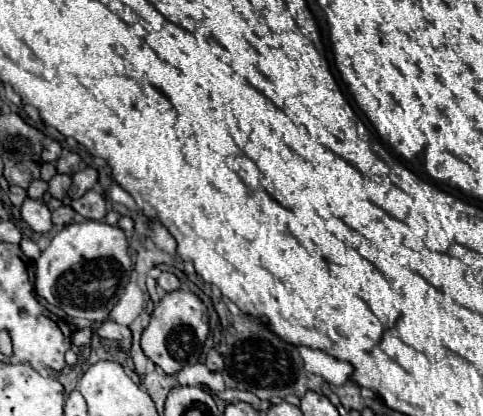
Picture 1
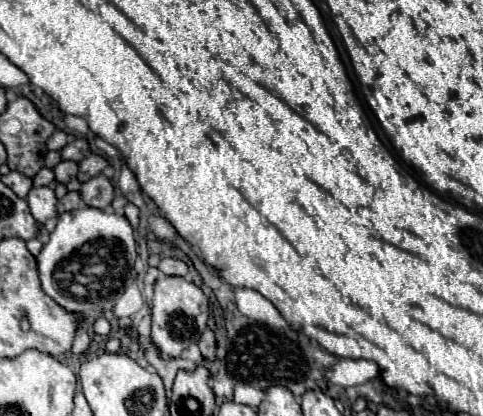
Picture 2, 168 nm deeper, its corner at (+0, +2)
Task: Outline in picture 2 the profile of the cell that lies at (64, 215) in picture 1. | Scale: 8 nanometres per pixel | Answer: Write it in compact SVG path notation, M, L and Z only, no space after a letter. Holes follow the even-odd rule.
M67 192L67 194L59 200L57 210L59 210L59 214L63 214L63 212L69 212L69 210L81 208L81 206L83 206L83 200L81 200L79 192Z

